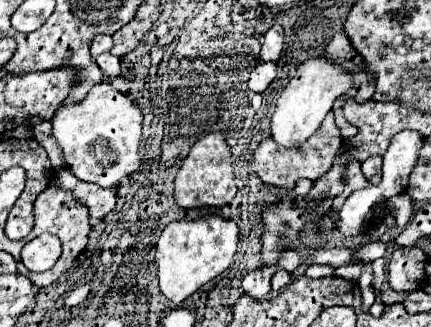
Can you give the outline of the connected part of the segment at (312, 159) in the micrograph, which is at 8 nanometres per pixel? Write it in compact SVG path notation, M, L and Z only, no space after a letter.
M330 111L322 123L322 127L316 131L316 135L312 135L302 147L298 149L284 149L280 145L276 145L276 141L264 139L258 149L254 151L254 171L256 175L266 183L266 185L276 185L276 187L294 187L298 179L306 177L306 179L320 179L320 175L326 175L334 163L334 157L338 155L342 147L342 137L340 137L340 129L334 123L334 113Z

